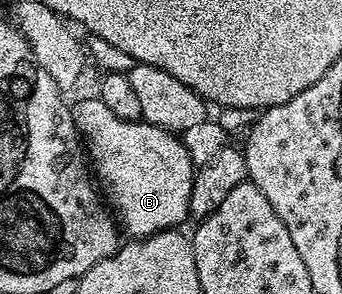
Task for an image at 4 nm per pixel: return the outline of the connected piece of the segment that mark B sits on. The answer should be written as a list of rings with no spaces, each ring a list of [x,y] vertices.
[[[97,96],[74,101],[71,109],[92,173],[120,229],[124,233],[126,230],[130,239],[140,240],[180,227],[180,222],[189,218],[195,169],[184,141],[176,133],[155,124],[119,120]]]

